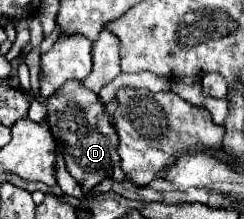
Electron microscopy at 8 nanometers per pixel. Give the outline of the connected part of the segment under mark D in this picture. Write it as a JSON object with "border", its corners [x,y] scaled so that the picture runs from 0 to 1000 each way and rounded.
{"border":[[[275,370],[193,452],[193,507],[201,571],[225,616],[234,671],[258,699],[275,781],[324,836],[332,872],[357,890],[389,845],[455,808],[463,763],[496,744],[496,717],[480,699],[488,616],[430,516],[430,470],[332,370]]]}

